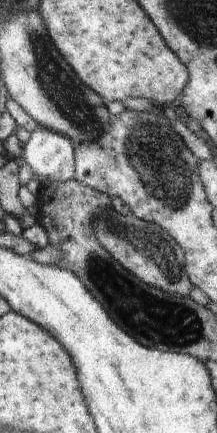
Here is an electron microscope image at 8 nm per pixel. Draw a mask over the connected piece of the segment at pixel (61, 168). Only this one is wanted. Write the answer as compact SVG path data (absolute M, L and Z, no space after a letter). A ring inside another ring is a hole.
M36 128L28 141L17 150L21 163L26 163L39 182L64 182L74 179L74 145L71 139L44 129Z

